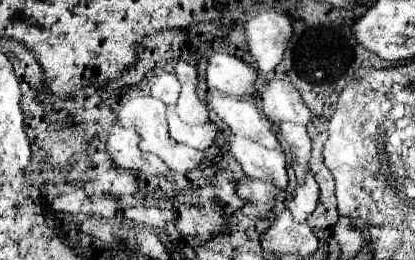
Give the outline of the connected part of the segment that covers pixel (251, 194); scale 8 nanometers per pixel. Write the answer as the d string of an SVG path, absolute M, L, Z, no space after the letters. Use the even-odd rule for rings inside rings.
M248 178L246 182L238 184L238 196L244 200L244 214L256 216L256 218L266 218L268 212L272 210L274 198L280 192L280 188L276 188L270 182L262 182L262 180L252 180Z

